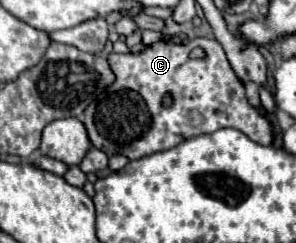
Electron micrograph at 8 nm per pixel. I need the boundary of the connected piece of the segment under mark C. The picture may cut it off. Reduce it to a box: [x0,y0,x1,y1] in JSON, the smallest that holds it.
[83,39,273,161]

